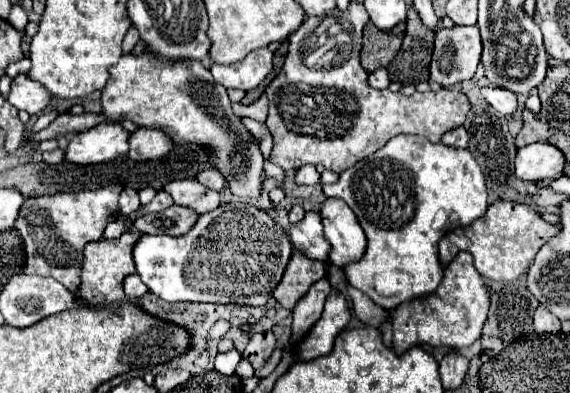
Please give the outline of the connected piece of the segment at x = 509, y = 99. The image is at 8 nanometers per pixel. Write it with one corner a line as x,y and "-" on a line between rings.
482,88
482,96
502,116
514,116
514,112
518,108
516,94
510,92
510,90
502,90
502,88

